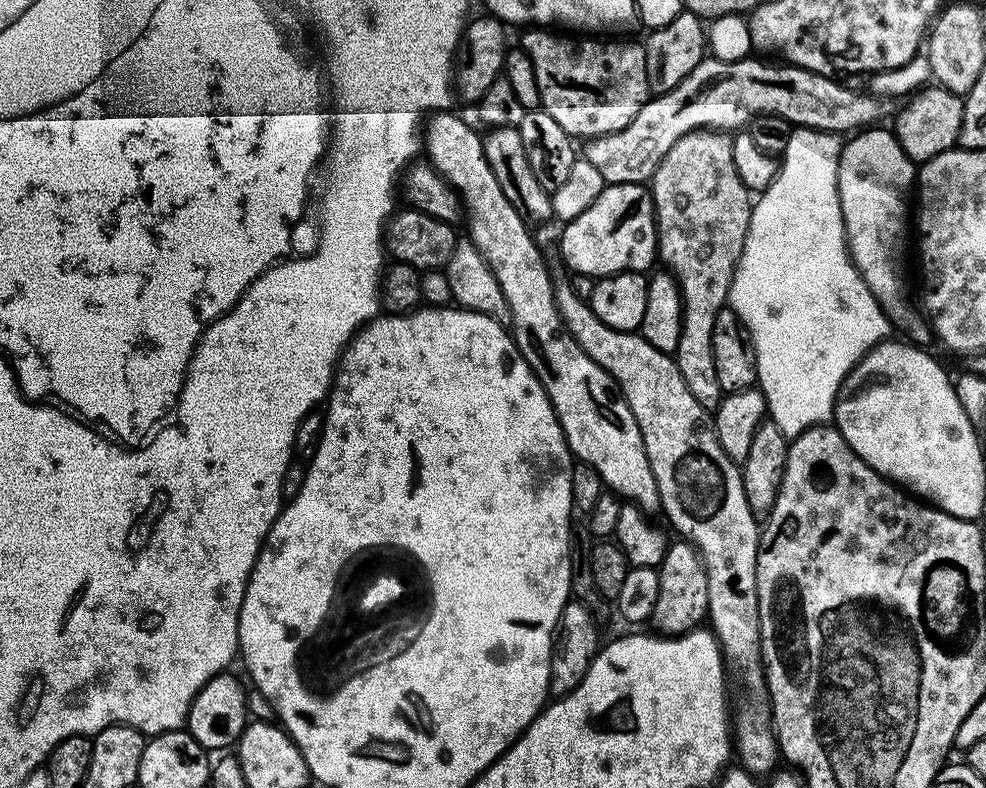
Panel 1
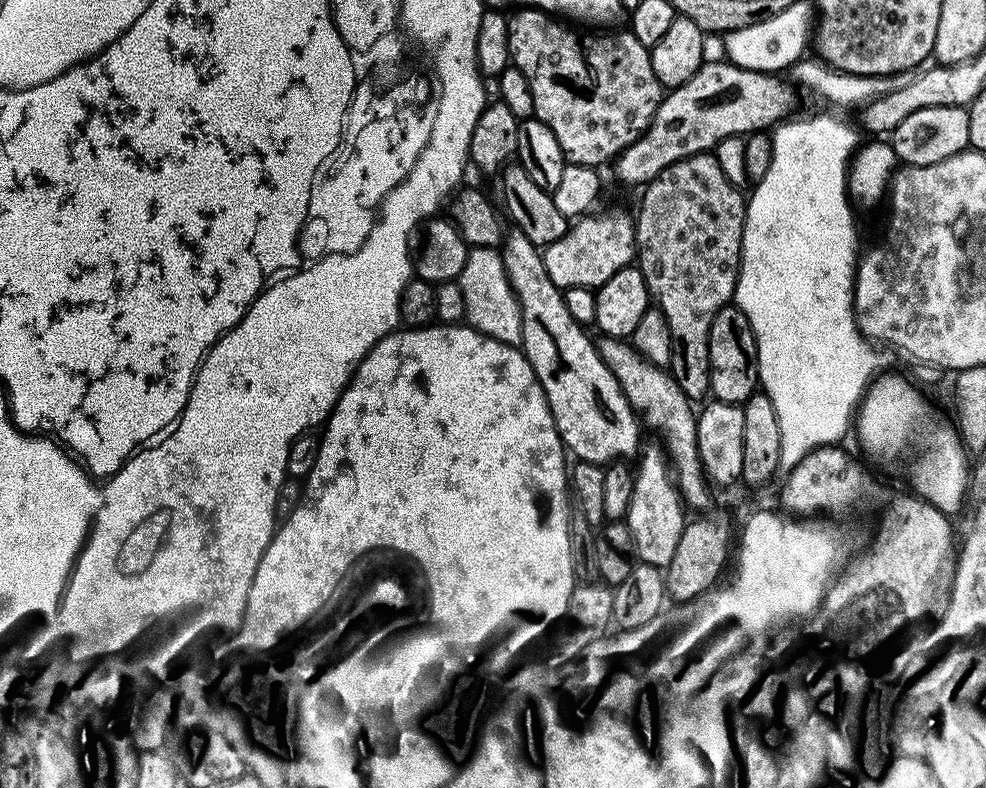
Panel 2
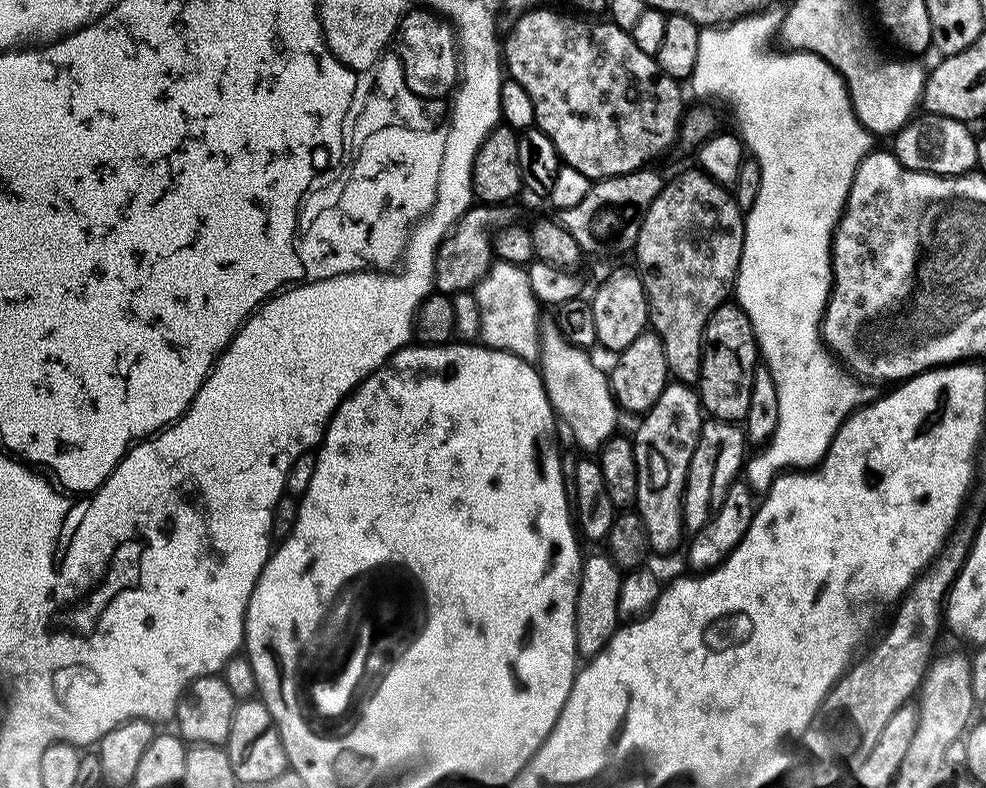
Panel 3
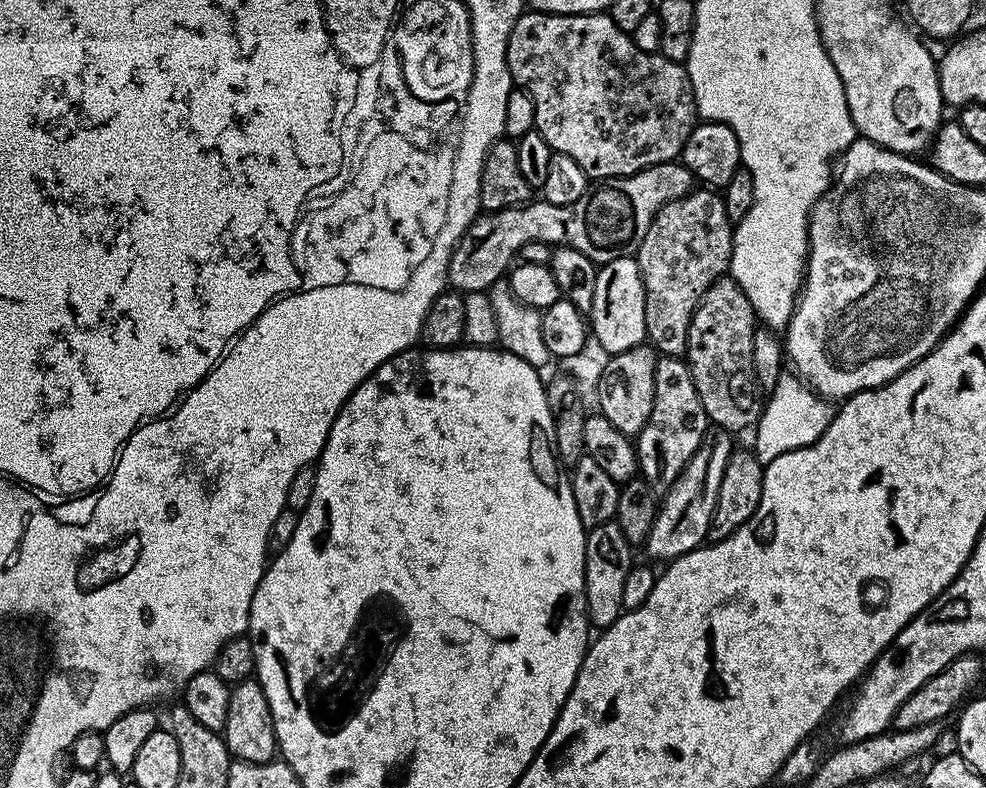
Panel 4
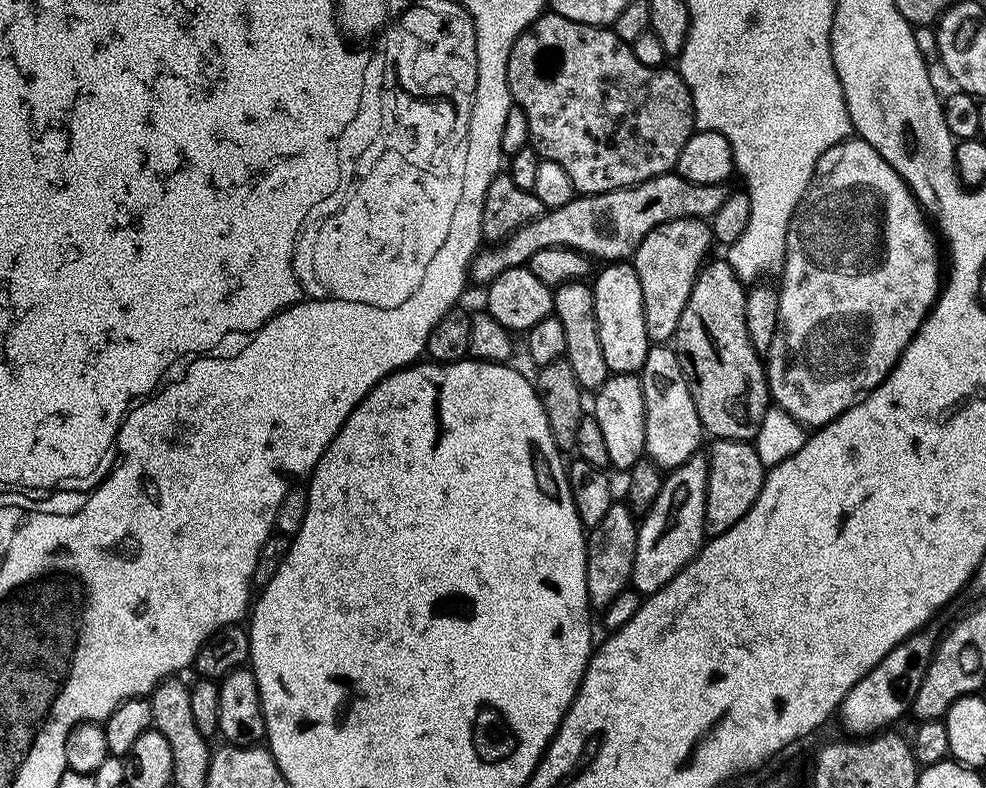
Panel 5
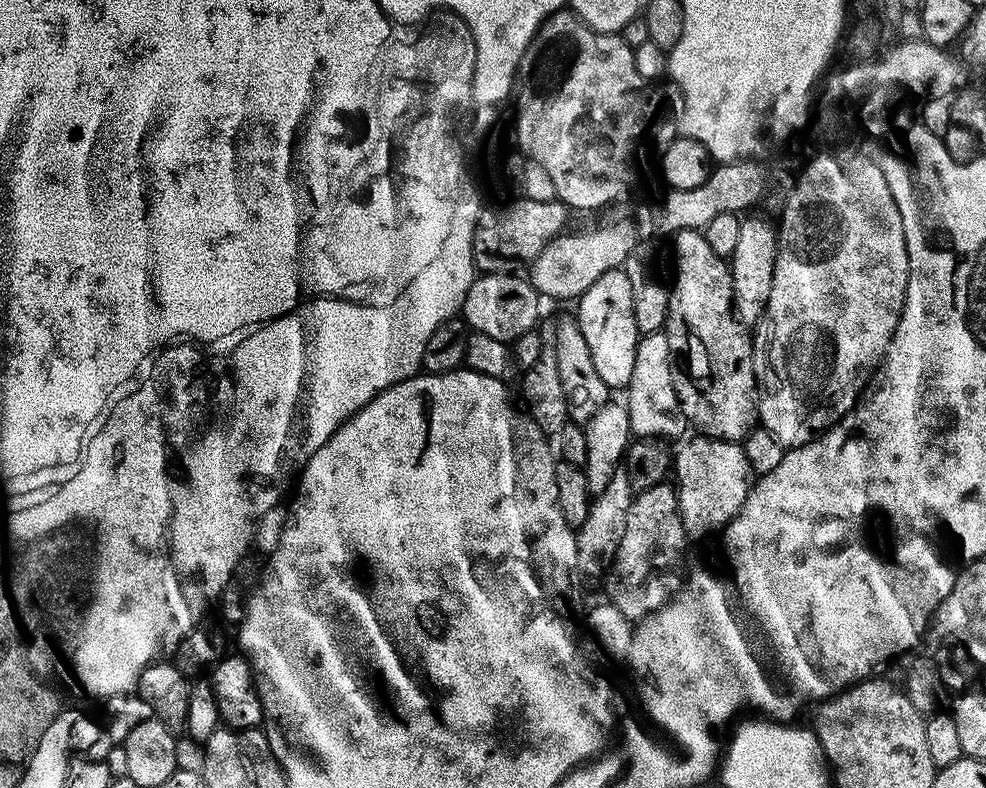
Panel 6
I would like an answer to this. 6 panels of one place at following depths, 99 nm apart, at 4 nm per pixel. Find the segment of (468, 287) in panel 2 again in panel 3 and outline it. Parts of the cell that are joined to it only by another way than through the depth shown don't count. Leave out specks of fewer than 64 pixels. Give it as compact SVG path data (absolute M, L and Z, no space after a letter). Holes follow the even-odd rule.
M510 262L491 265L472 293L479 308L479 339L486 345L509 350L531 363L538 349L537 332L534 330L538 307L534 303L527 271Z

